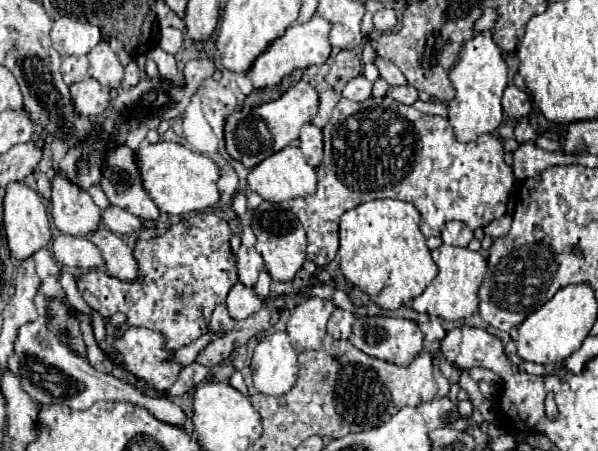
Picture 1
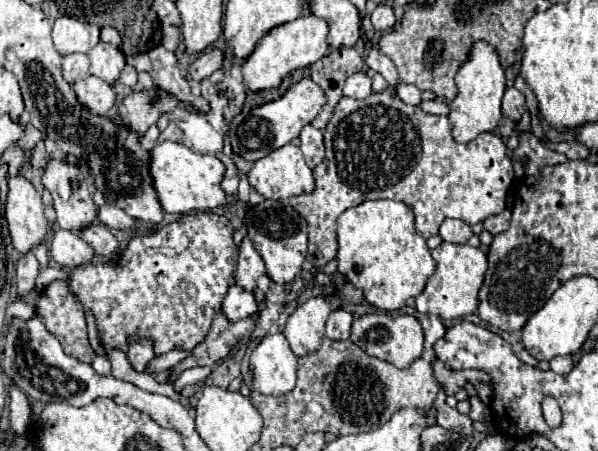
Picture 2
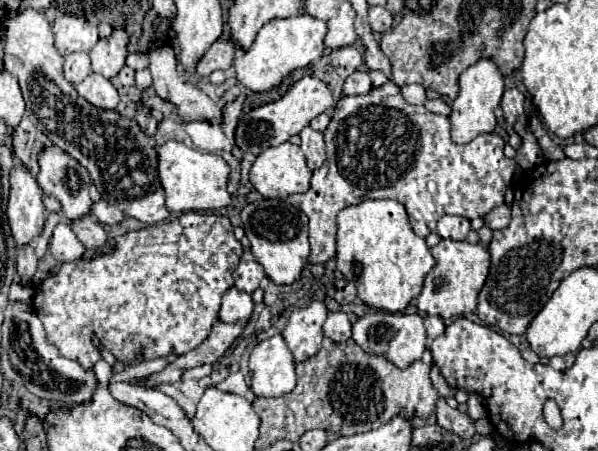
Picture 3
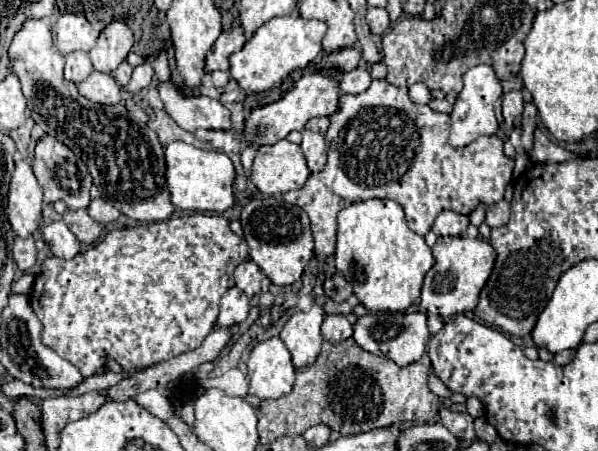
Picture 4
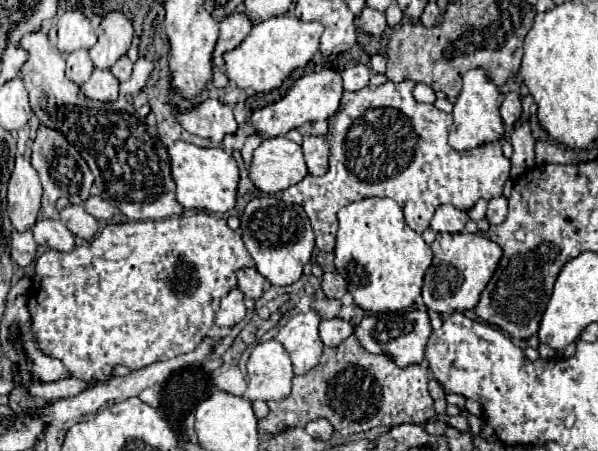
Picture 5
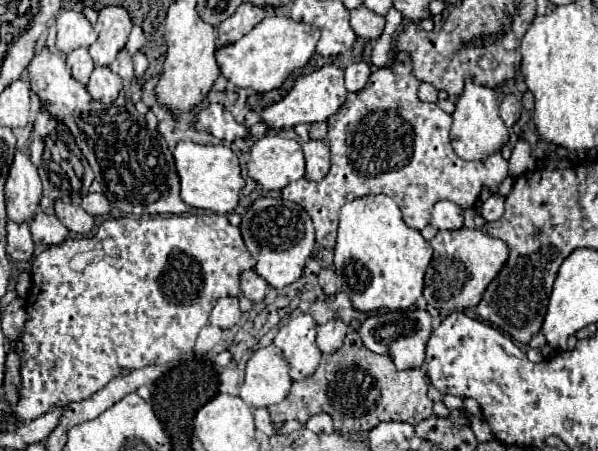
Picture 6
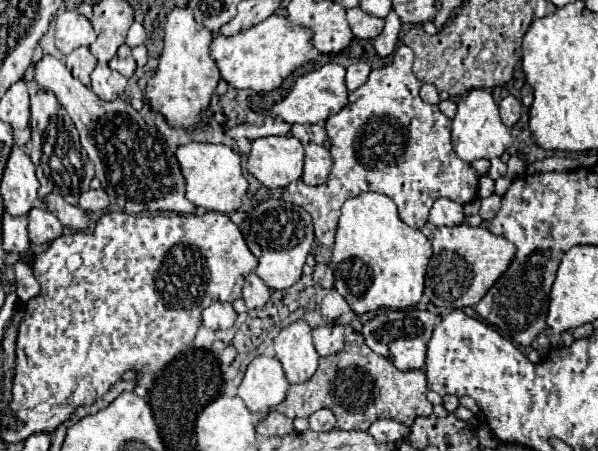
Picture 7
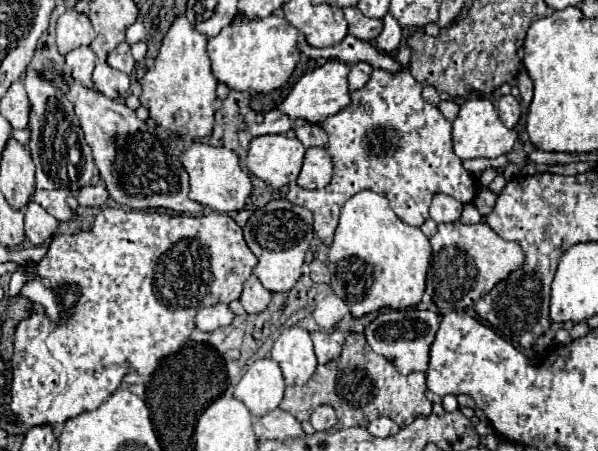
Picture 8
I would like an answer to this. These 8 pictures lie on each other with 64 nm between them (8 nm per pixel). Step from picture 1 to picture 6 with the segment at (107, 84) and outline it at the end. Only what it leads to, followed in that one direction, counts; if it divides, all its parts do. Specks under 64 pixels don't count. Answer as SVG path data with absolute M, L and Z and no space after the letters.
M108 6L98 12L98 22L94 24L98 32L98 40L90 46L90 56L98 66L110 66L116 60L118 52L126 46L132 20L124 8Z

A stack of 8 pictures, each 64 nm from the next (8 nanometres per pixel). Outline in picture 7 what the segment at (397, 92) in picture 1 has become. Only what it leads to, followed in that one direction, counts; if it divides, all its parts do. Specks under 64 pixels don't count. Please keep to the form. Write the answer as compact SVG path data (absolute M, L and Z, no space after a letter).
M422 84L422 90L420 90L420 98L428 104L438 104L440 98L438 98L438 90L432 86L432 84Z

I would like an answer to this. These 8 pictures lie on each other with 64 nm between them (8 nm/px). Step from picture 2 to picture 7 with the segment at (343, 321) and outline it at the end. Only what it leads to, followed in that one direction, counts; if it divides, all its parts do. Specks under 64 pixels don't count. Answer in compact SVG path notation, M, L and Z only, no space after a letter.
M338 322L316 328L312 336L314 336L314 346L320 356L330 356L344 348L344 326Z

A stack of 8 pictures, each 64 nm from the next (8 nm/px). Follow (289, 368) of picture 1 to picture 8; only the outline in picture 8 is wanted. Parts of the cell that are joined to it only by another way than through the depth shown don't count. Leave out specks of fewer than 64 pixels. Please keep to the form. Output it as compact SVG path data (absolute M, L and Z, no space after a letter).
M272 358L250 364L242 380L236 384L234 396L246 404L252 416L264 416L284 398L284 376Z

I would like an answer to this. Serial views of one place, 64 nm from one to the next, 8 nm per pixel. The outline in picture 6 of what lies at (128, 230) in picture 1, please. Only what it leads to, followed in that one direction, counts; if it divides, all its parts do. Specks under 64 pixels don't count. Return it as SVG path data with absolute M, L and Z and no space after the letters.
M86 194L82 198L82 208L92 216L104 216L104 214L110 214L110 210L112 210L112 206L104 194Z

